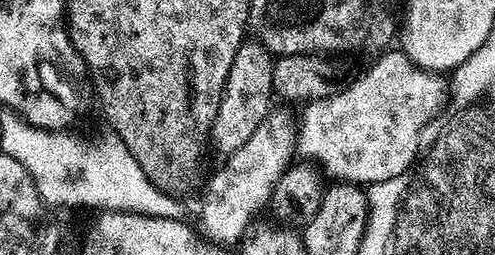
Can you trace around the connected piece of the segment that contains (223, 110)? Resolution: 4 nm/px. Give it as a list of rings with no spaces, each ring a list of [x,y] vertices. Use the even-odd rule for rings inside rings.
[[[244,41],[232,61],[232,69],[228,73],[226,88],[220,101],[220,109],[216,113],[214,123],[210,126],[209,142],[222,157],[236,153],[252,133],[266,119],[272,110],[270,99],[274,94],[274,72],[276,70],[275,56],[271,55],[261,43]]]

